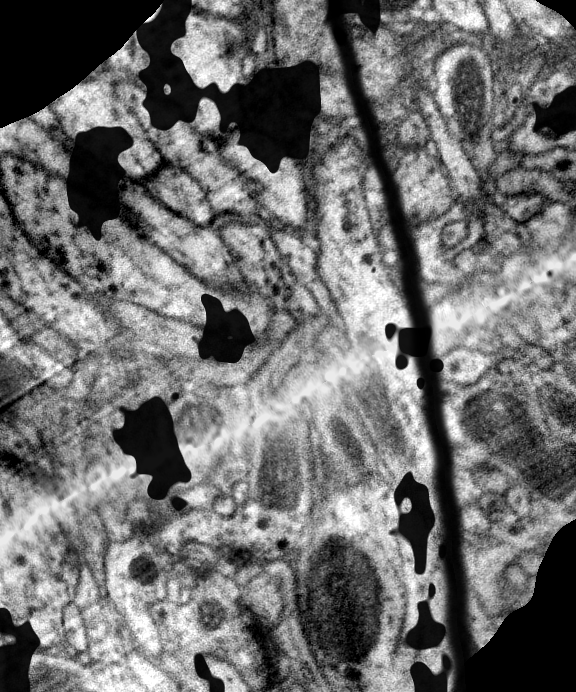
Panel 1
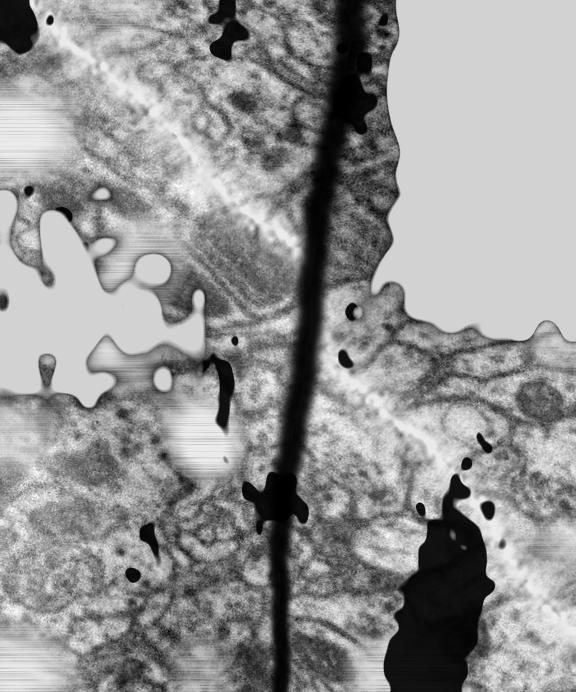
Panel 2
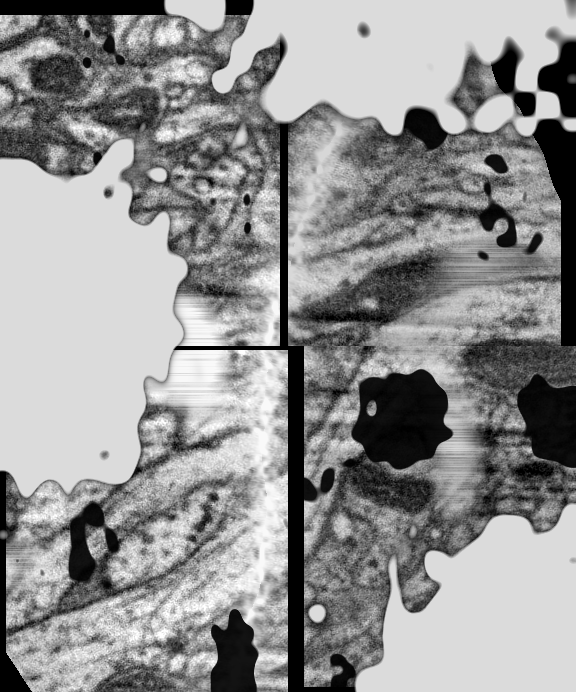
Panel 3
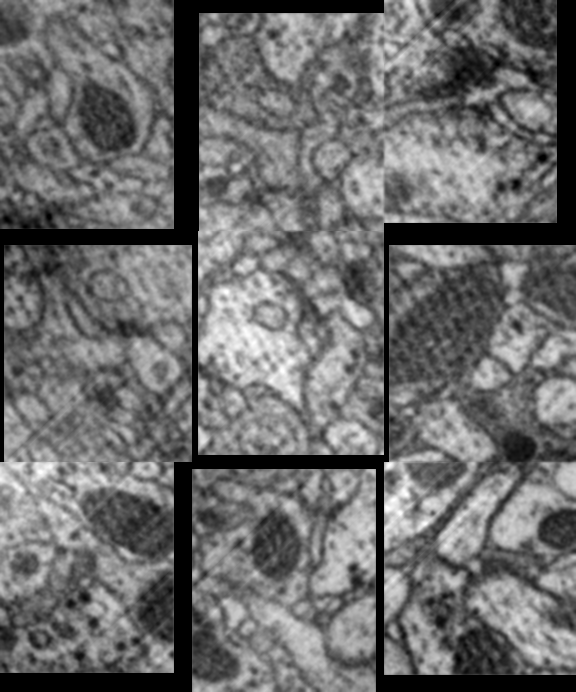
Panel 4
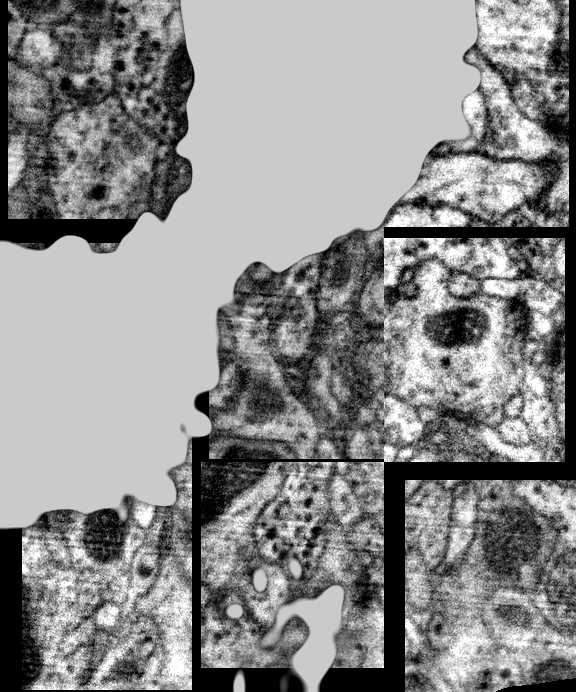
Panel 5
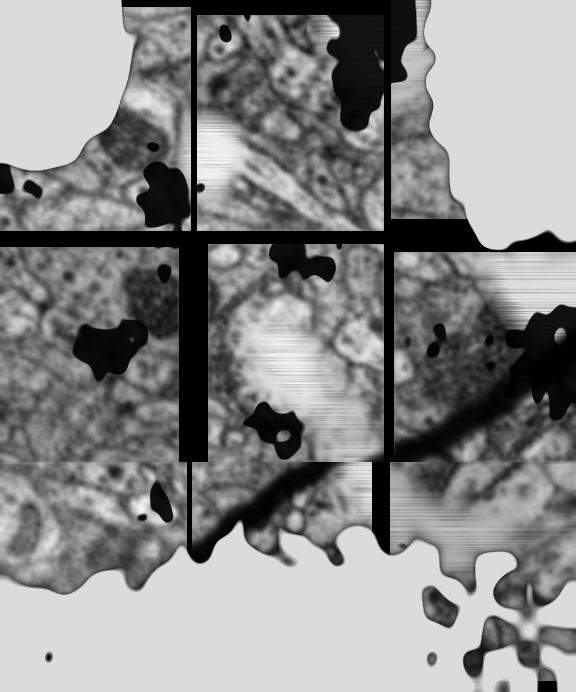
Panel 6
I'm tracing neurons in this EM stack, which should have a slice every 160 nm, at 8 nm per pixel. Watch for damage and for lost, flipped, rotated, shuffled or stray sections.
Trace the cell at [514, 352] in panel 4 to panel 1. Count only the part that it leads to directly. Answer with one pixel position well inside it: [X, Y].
[254, 249]

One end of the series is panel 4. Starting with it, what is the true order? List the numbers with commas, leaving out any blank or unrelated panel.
4, 6, 5, 2, 1, 3

